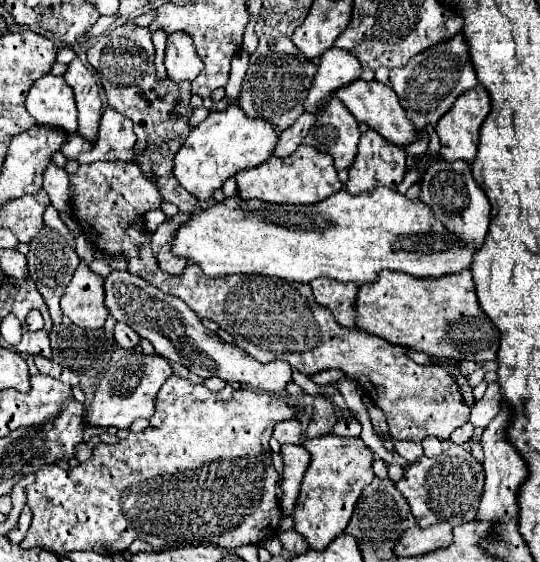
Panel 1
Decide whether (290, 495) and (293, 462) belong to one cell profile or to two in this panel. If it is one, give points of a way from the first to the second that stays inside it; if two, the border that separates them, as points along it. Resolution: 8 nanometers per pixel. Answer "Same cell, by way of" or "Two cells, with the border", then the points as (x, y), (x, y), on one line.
Same cell, by way of (292, 479)

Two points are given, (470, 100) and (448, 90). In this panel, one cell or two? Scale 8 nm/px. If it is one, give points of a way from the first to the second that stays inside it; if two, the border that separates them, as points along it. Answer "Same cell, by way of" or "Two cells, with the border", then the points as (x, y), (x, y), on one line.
Two cells, with the border (435, 127), (442, 119), (442, 116), (445, 116), (446, 112), (452, 108), (458, 96), (461, 96), (466, 90), (475, 88), (479, 83)

